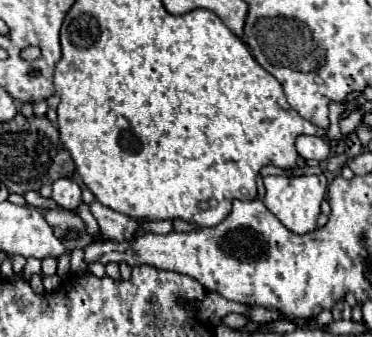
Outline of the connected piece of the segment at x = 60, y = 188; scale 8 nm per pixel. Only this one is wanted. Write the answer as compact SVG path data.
M58 179L52 183L52 199L64 209L76 209L82 203L80 187L72 179Z

